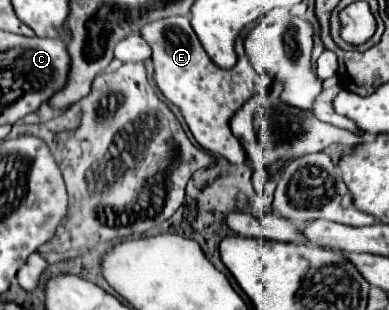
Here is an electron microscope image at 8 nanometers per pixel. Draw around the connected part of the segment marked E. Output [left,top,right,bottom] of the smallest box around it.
[142,17,258,163]

